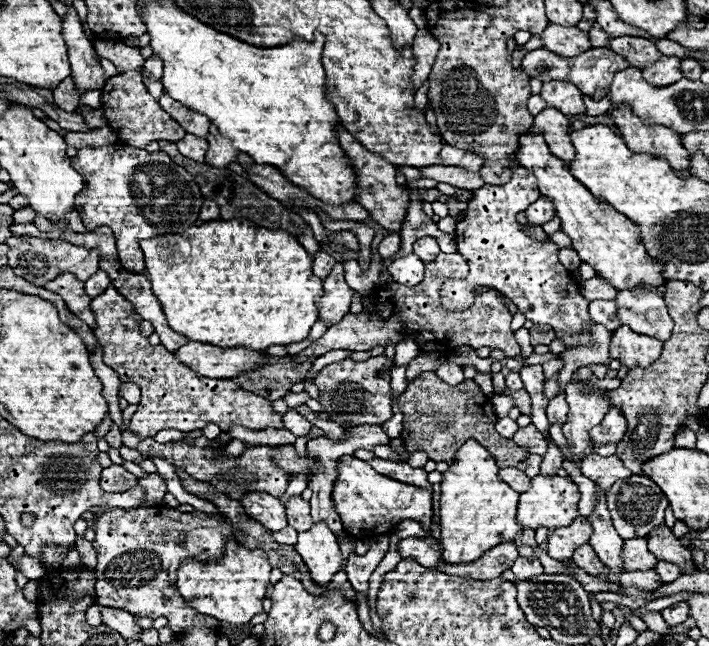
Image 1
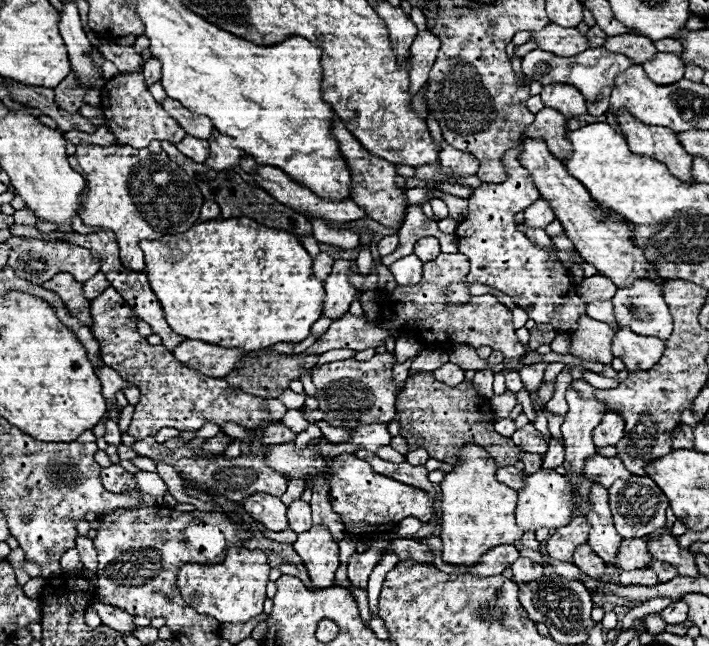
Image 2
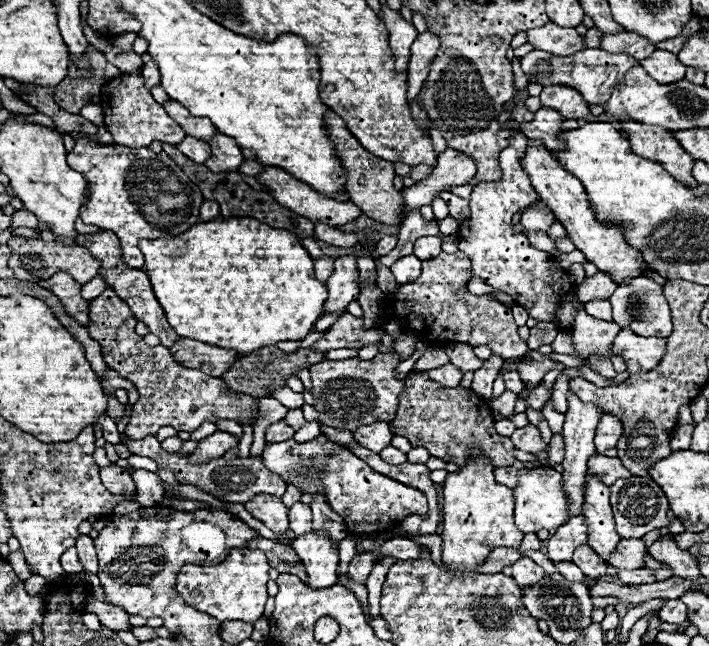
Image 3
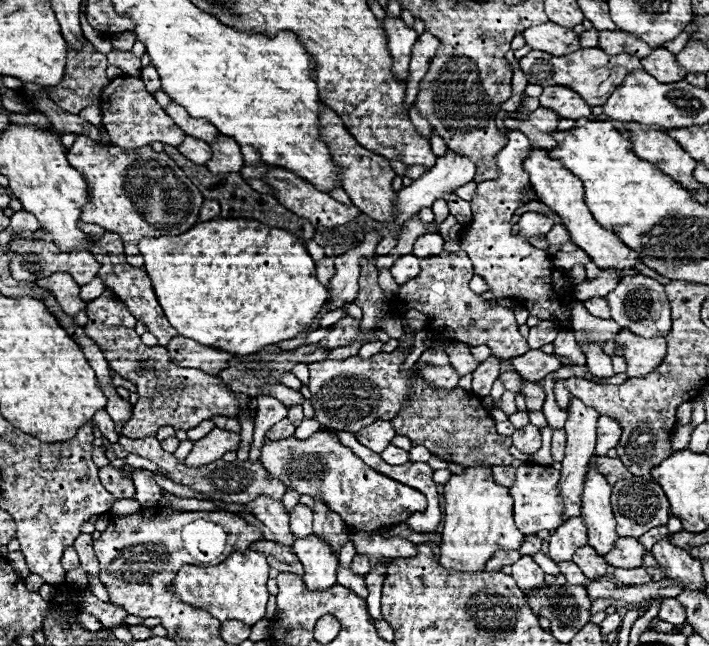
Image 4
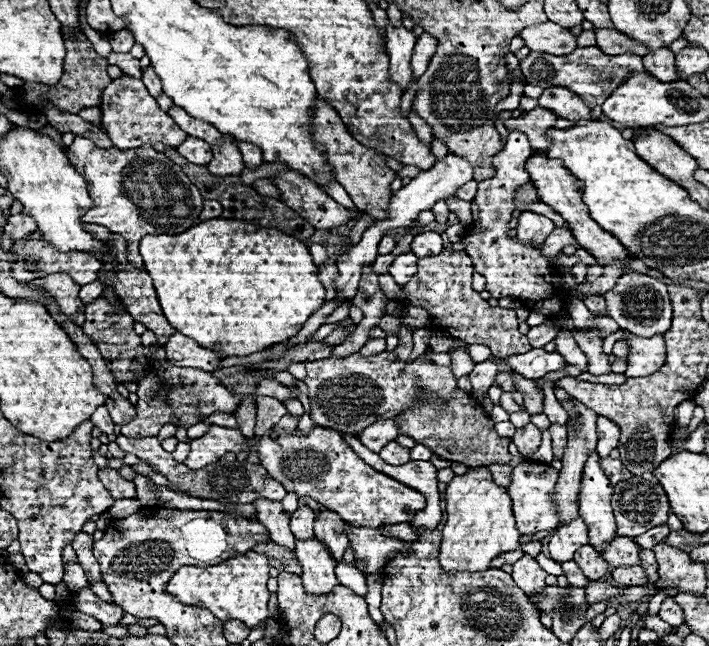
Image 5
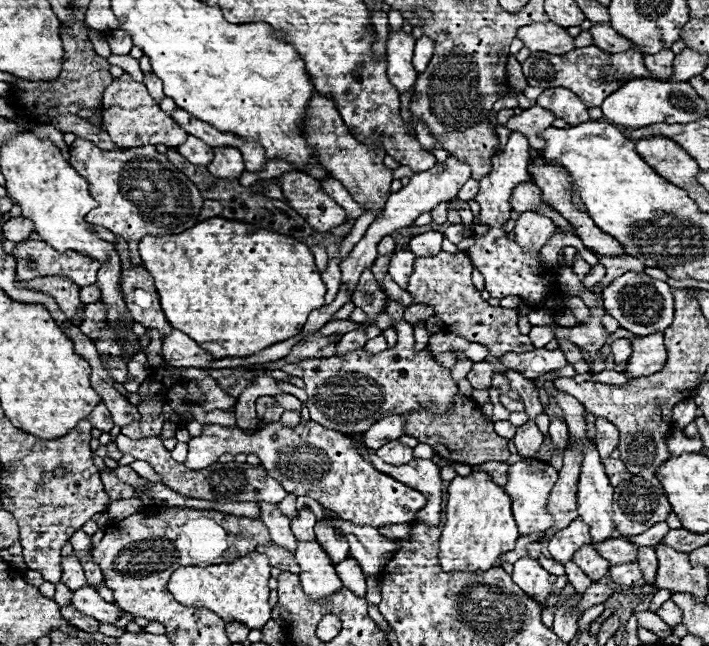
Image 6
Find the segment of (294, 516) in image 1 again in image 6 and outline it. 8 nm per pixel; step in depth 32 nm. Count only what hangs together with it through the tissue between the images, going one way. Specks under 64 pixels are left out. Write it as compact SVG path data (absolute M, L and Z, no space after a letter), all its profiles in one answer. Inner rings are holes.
M300 510L298 516L296 516L296 520L292 520L292 532L294 532L296 540L298 540L298 542L310 542L310 540L316 540L314 524L316 524L316 518L312 516L312 512Z

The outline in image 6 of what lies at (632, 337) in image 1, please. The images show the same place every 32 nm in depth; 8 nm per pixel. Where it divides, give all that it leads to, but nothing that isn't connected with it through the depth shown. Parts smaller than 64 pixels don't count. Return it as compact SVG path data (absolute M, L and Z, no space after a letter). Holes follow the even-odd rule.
M654 332L644 338L630 338L634 350L628 360L626 374L630 376L650 376L660 372L666 364L666 348L664 348L664 336L662 332Z

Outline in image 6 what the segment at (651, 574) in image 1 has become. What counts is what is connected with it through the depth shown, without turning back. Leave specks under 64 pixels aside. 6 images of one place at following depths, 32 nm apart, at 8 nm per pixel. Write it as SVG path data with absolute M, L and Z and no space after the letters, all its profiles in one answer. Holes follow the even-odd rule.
M618 564L618 566L610 566L610 576L612 582L616 582L618 586L642 586L646 584L642 578L642 572L636 564Z

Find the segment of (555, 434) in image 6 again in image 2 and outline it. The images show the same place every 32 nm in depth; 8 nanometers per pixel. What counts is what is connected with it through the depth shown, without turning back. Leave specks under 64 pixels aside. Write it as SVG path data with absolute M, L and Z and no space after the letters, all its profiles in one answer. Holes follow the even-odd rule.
M552 438L552 440L548 442L548 452L546 452L546 456L544 456L542 468L544 468L544 470L554 470L554 468L560 466L562 462L564 462L564 444L562 444L562 440Z

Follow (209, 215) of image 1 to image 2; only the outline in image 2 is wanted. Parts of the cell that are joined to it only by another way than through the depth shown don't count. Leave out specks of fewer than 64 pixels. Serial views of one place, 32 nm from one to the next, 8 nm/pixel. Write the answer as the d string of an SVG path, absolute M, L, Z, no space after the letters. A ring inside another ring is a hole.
M206 200L204 206L202 206L202 214L200 214L200 222L206 222L206 220L216 220L220 216L220 208L216 202L212 200Z

